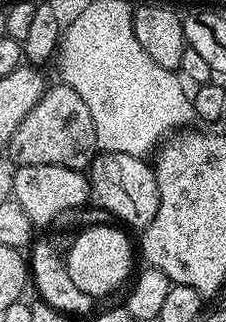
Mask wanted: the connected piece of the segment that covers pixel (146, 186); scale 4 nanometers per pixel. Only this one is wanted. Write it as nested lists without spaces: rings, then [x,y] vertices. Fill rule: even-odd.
[[[125,152],[96,153],[89,167],[89,181],[91,198],[99,201],[113,217],[120,218],[115,220],[124,227],[141,232],[151,223],[153,216],[157,216],[157,180],[152,163],[147,158],[125,156]]]

